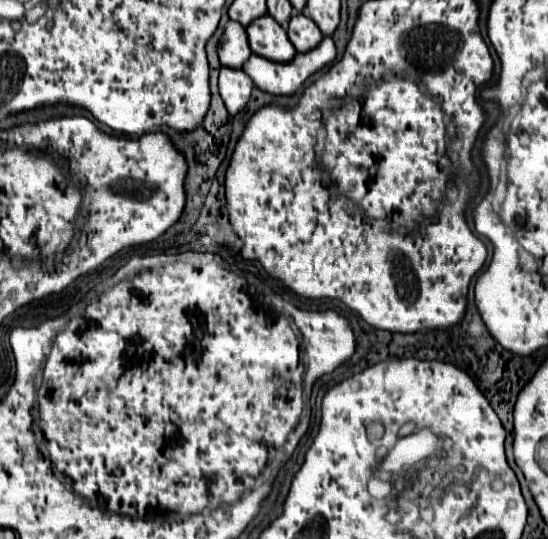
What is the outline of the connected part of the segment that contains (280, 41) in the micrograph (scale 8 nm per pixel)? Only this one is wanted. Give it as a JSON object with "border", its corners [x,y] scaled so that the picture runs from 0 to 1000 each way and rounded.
{"border":[[[495,30],[473,33],[451,52],[454,85],[462,100],[487,108],[495,115],[531,115],[542,100],[538,85],[527,78],[524,59]]]}

